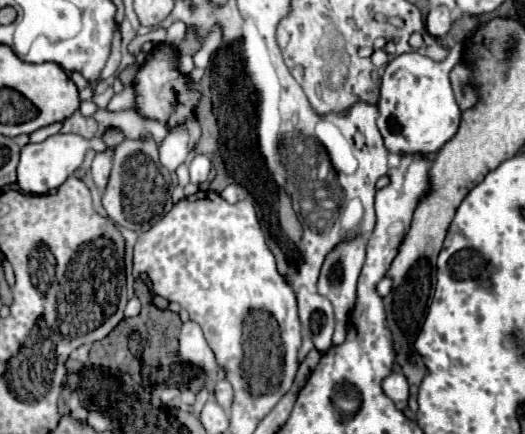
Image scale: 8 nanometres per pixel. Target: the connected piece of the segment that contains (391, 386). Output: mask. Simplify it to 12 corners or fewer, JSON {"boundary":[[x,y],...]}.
{"boundary":[[403,374],[383,380],[385,394],[399,410],[407,408],[407,380]]}

